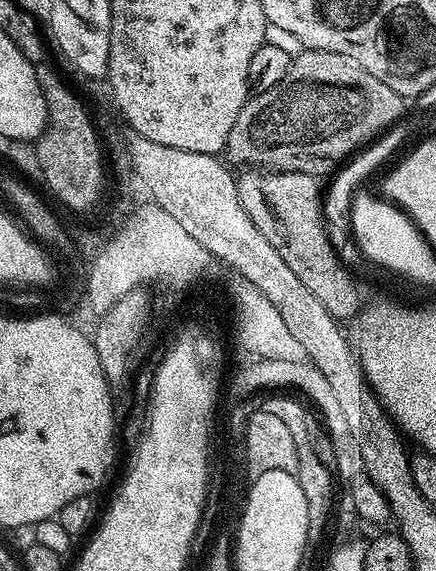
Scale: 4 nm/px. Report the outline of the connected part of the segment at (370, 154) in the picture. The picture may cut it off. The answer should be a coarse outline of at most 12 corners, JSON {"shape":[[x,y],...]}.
{"shape":[[393,125],[357,151],[323,197],[328,239],[345,266],[361,259],[351,226],[358,187],[405,140]]}

